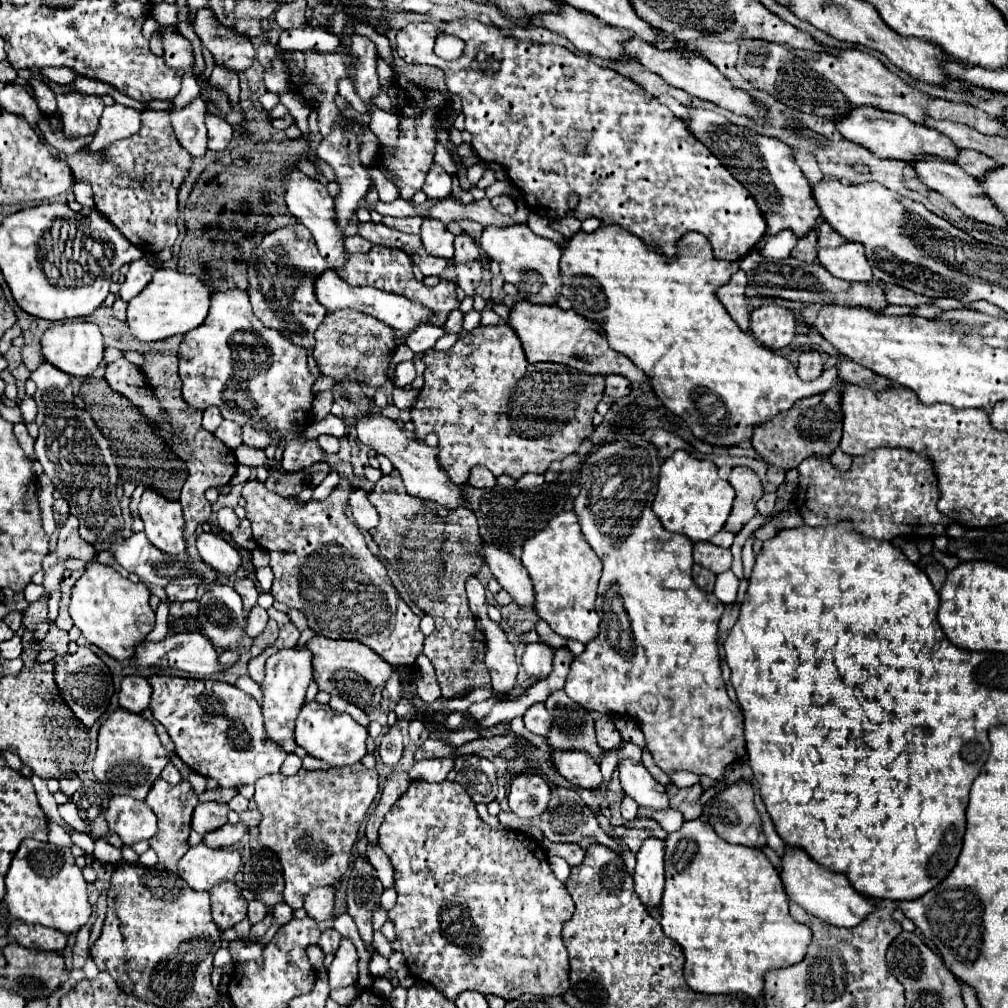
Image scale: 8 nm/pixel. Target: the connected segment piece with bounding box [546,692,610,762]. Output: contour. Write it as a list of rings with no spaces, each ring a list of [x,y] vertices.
[[[566,692],[550,694],[546,708],[554,716],[552,730],[546,738],[554,750],[580,750],[596,758],[596,762],[602,762],[610,754],[596,746],[594,716],[580,704],[566,698]]]

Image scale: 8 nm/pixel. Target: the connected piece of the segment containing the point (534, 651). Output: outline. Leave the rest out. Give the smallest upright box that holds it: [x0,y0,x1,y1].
[522,642,554,680]

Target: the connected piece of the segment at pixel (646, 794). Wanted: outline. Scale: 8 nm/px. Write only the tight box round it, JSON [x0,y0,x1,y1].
[618,760,668,810]

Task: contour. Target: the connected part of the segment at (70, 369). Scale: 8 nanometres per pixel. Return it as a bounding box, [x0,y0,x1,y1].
[42,320,104,378]

